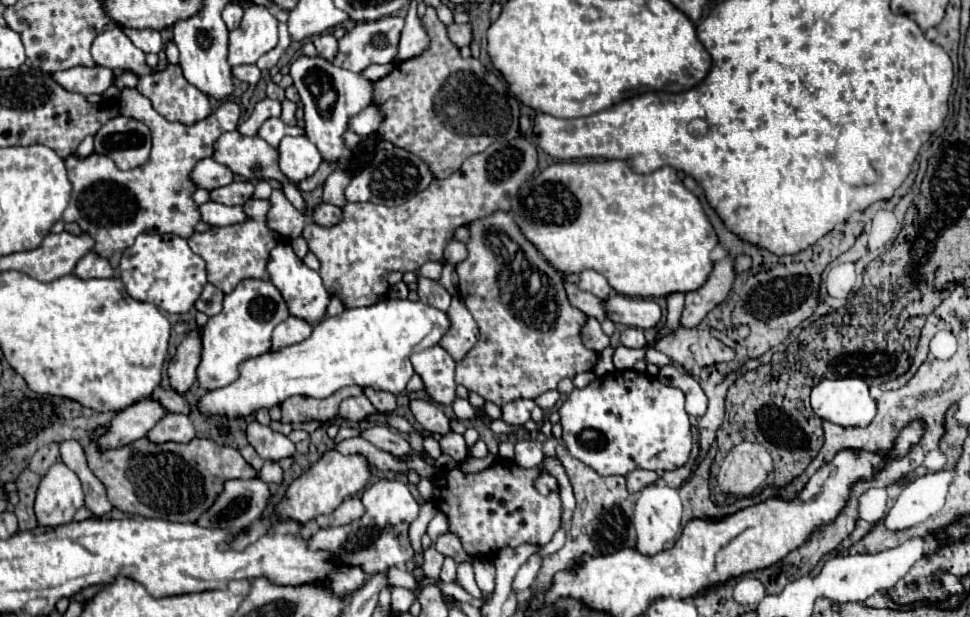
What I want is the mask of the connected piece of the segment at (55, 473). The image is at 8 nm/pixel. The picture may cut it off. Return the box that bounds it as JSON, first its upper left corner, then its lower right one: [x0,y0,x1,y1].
[35,463,83,527]

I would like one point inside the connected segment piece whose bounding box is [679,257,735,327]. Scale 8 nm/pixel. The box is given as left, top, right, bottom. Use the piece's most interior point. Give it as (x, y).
(698, 303)

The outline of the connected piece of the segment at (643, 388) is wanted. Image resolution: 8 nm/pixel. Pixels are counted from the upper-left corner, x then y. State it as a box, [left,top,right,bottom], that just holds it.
[559,371,691,475]

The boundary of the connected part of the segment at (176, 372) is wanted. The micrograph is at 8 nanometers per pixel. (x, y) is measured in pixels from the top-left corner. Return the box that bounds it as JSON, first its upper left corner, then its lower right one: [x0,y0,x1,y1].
[167,331,201,393]

